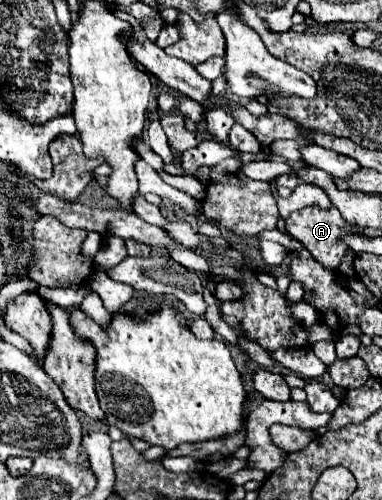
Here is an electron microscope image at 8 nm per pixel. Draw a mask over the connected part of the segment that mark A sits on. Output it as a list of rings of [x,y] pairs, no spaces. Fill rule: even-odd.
[[[308,206],[308,208],[302,208],[298,212],[292,212],[288,218],[286,218],[286,230],[304,244],[304,248],[328,270],[338,270],[340,268],[340,262],[342,258],[346,256],[348,252],[348,246],[342,244],[342,238],[344,236],[350,236],[350,234],[358,234],[358,236],[366,236],[362,232],[358,232],[358,226],[354,224],[348,224],[336,206],[330,206],[328,210],[322,210],[318,206]]]

